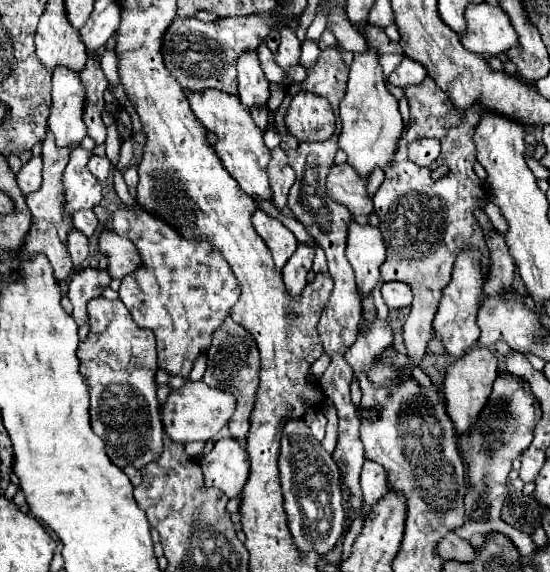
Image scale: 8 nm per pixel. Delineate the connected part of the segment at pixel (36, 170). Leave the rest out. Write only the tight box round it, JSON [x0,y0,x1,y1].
[16,158,42,196]

